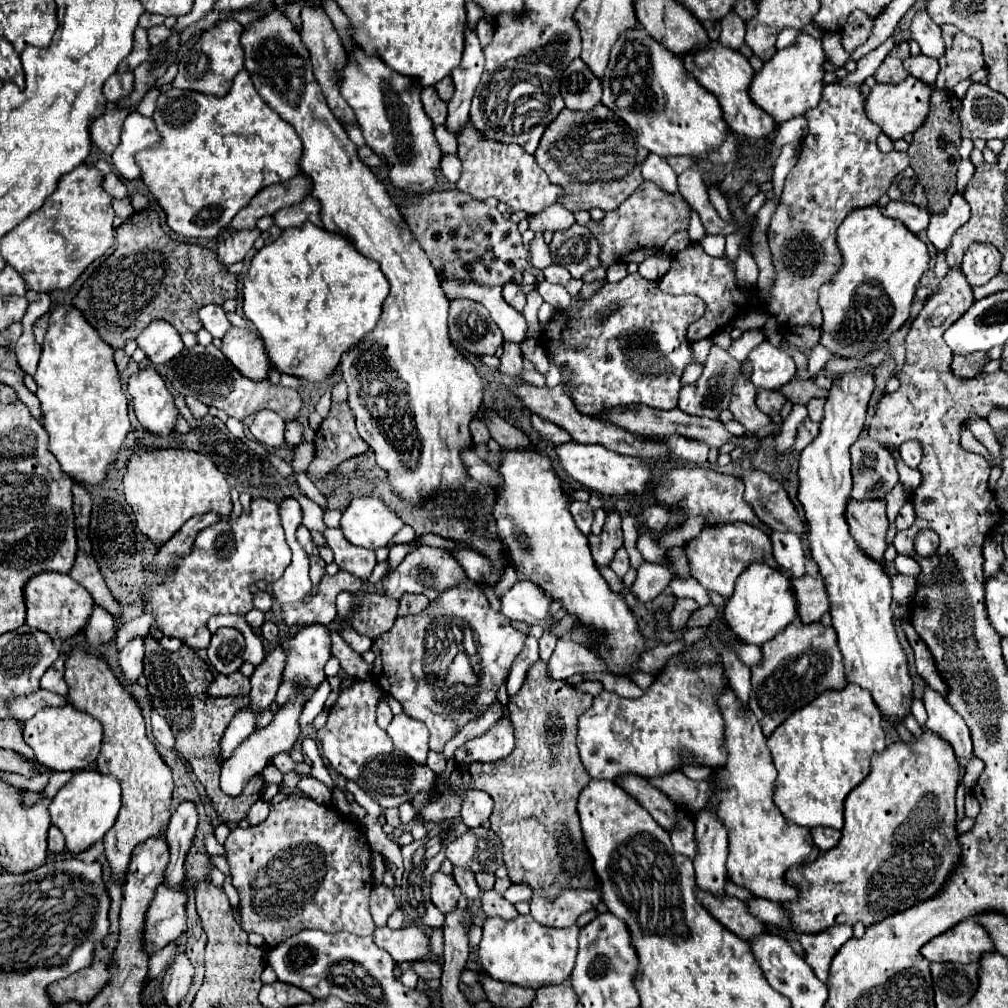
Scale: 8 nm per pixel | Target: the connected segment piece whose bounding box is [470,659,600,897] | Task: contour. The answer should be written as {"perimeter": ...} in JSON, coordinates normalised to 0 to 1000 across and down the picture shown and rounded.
{"perimeter":[[[534,654],[518,680],[518,684],[506,691],[506,715],[512,725],[512,741],[510,745],[488,757],[470,757],[466,761],[466,769],[470,773],[468,781],[482,785],[490,793],[488,805],[488,824],[496,830],[500,838],[500,858],[504,860],[504,868],[508,876],[524,876],[528,878],[530,886],[538,886],[550,890],[556,882],[595,882],[595,872],[589,864],[587,850],[577,832],[577,820],[573,814],[571,795],[575,783],[579,783],[585,775],[581,767],[573,741],[571,741],[571,727],[573,727],[573,711],[587,699],[585,688],[571,686],[569,680],[556,674],[546,674],[544,660]]]}

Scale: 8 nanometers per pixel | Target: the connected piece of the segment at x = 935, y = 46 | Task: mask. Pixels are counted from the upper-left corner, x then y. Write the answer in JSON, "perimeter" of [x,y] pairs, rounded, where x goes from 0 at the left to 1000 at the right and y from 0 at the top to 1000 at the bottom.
{"perimeter":[[[911,11],[907,15],[907,19],[903,21],[903,31],[905,31],[905,39],[911,41],[917,55],[929,57],[929,59],[935,57],[938,49],[935,41],[935,33],[933,33],[933,27],[921,17],[921,11]]]}

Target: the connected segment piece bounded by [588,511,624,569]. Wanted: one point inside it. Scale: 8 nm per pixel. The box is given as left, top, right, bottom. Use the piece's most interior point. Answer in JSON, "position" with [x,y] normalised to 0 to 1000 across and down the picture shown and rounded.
{"position":[599,542]}

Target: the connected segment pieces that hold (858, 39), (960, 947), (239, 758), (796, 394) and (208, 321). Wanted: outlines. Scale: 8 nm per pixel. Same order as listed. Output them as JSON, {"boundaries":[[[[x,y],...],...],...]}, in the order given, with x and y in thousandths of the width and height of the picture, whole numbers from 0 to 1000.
{"boundaries":[[[[857,11],[843,13],[839,25],[833,31],[837,49],[847,51],[849,47],[853,47],[863,37],[865,25],[867,25],[867,17],[861,17],[861,13],[857,13]]],[[[956,912],[944,922],[921,934],[913,945],[927,953],[942,953],[942,955],[966,955],[972,953],[974,947],[984,945],[986,938],[980,924],[968,912]]],[[[292,689],[288,691],[286,699],[282,703],[278,703],[272,711],[272,715],[250,727],[250,731],[246,735],[242,735],[242,739],[238,739],[238,743],[234,743],[234,747],[230,747],[230,751],[226,755],[222,755],[220,759],[220,769],[218,769],[218,783],[224,787],[224,789],[238,789],[240,783],[246,779],[246,775],[256,769],[264,759],[266,755],[276,749],[276,747],[282,747],[286,743],[292,741],[292,737],[296,735],[298,731],[298,723],[296,723],[296,709],[298,709],[298,703],[302,699],[302,691],[300,689]]],[[[788,374],[784,380],[776,382],[772,388],[774,388],[782,398],[786,398],[786,400],[798,400],[798,402],[800,402],[806,394],[819,394],[819,392],[821,392],[821,388],[810,384],[806,376],[790,376],[790,374]]],[[[202,303],[198,307],[198,316],[202,320],[202,326],[210,330],[210,334],[220,336],[222,330],[230,324],[230,320],[224,316],[224,311],[220,309],[218,303]]]]}

